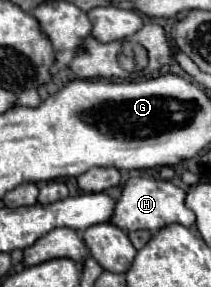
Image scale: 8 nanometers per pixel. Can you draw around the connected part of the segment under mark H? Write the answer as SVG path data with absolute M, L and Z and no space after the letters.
M129 178L123 184L121 196L117 198L117 204L113 208L109 222L127 232L129 230L157 232L169 224L181 224L181 226L193 228L195 214L185 206L185 190L175 186L173 182L155 180L155 178Z

